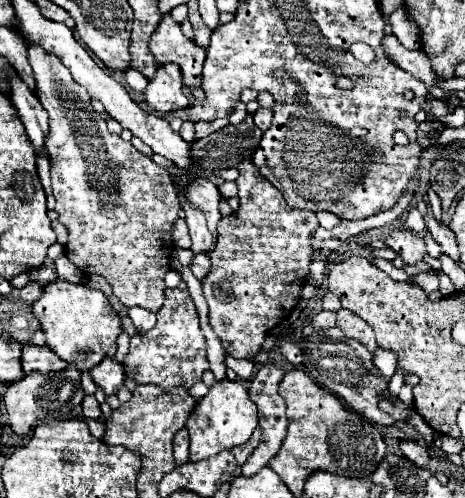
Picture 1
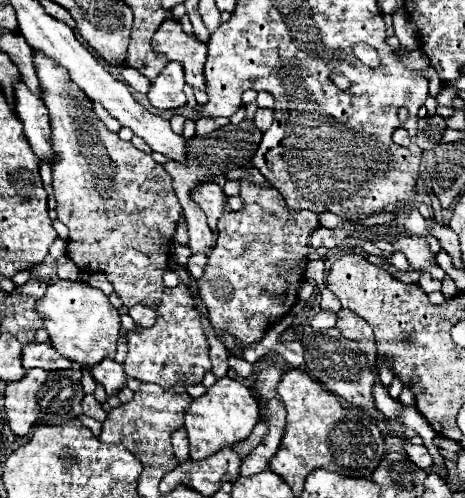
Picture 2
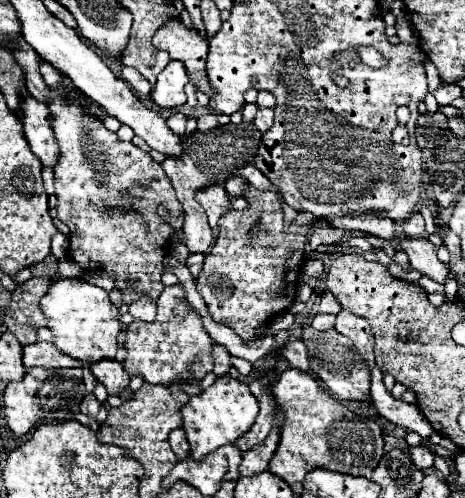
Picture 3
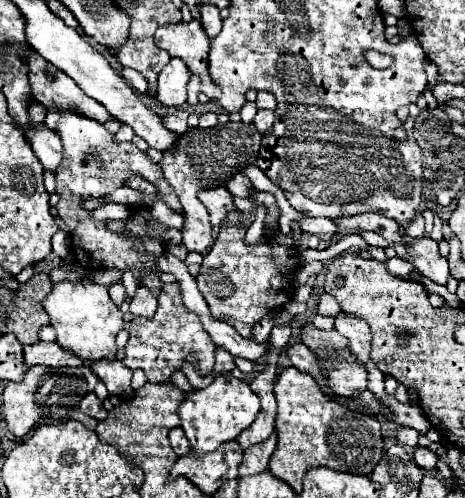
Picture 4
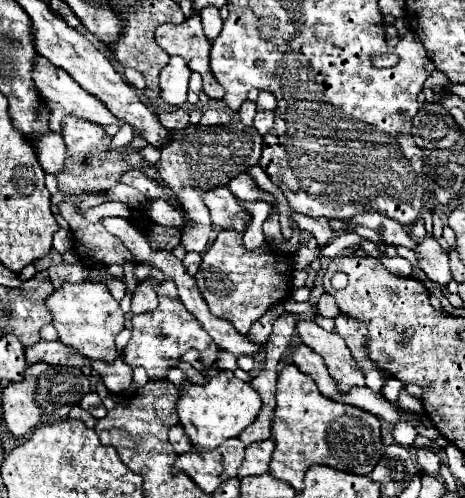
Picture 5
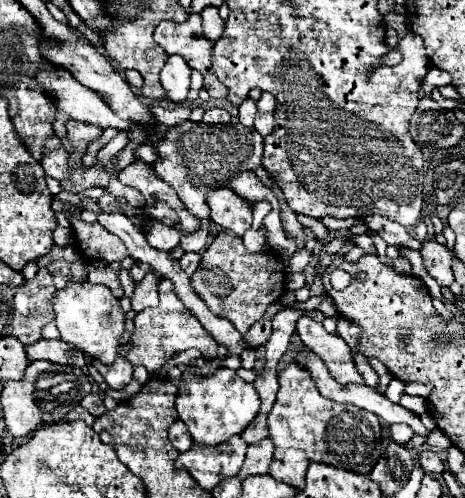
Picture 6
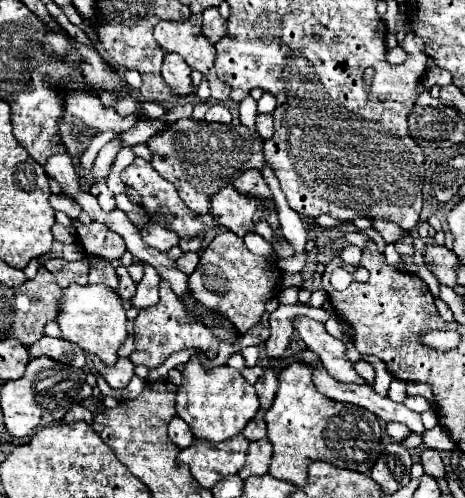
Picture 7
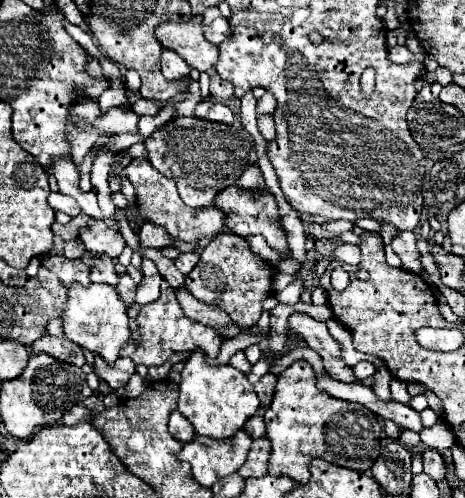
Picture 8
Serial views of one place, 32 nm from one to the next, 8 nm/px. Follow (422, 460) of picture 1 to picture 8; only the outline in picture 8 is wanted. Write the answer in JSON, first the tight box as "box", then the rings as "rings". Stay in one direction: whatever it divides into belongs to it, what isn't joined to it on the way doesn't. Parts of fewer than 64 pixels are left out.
{"box":[422,450,446,482],"rings":[[[424,450],[422,452],[422,462],[424,462],[424,472],[434,478],[436,482],[442,482],[446,478],[446,466],[442,456],[436,450]]]}

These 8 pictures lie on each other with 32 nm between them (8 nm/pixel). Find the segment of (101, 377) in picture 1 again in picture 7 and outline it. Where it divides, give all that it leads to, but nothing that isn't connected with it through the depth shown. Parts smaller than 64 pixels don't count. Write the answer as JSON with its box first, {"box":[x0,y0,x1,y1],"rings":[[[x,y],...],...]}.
{"box":[94,358,134,388],"rings":[[[94,358],[94,366],[110,388],[126,388],[134,376],[134,364],[128,358],[118,358],[114,366],[106,366],[100,358]]]}

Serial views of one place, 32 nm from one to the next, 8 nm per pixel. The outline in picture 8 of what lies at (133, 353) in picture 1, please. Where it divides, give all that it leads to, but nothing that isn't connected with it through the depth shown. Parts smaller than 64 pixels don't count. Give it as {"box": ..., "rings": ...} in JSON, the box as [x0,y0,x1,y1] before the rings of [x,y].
{"box":[132,284,222,366],"rings":[[[162,284],[160,298],[156,302],[140,308],[136,324],[138,324],[138,332],[140,332],[140,344],[138,344],[136,352],[132,354],[134,364],[160,366],[170,358],[170,354],[184,352],[184,350],[202,350],[208,358],[216,358],[220,352],[222,338],[216,334],[216,330],[208,328],[204,324],[198,324],[194,320],[188,320],[176,300],[176,292],[168,284]]]}

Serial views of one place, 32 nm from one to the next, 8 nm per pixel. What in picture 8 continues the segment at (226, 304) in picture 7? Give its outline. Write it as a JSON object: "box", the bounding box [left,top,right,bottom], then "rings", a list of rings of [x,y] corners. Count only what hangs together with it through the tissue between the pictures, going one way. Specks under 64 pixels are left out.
{"box":[186,232,276,328],"rings":[[[220,232],[202,252],[196,268],[186,276],[186,288],[204,304],[220,304],[240,328],[252,328],[262,314],[262,300],[274,294],[272,280],[276,268],[266,264],[260,256],[256,256],[244,238],[232,232]]]}

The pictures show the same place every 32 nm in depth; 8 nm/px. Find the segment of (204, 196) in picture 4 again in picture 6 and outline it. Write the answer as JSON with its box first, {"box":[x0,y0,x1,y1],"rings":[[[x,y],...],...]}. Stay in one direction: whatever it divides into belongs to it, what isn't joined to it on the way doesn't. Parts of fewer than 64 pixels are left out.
{"box":[208,188,252,236],"rings":[[[218,188],[208,196],[210,218],[214,224],[226,230],[234,230],[238,236],[252,226],[252,210],[246,200],[236,196],[230,188]]]}

